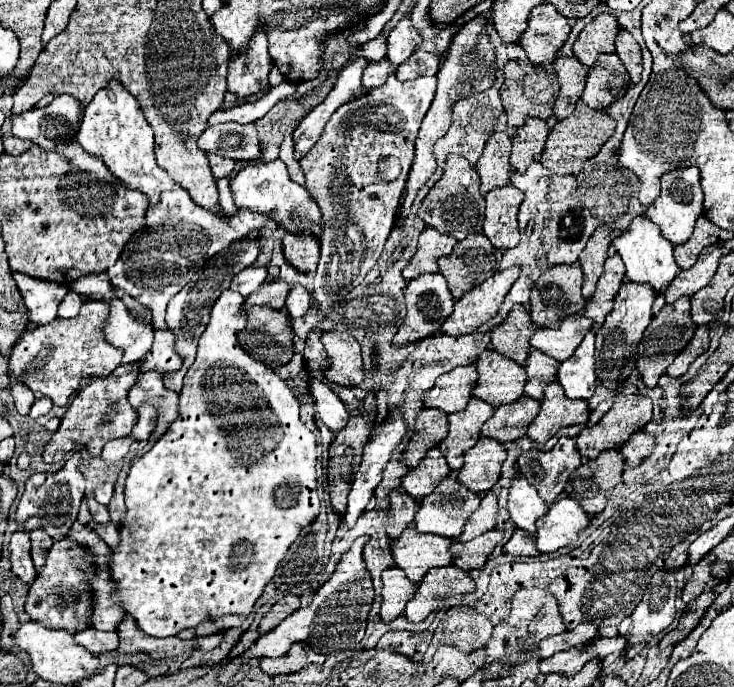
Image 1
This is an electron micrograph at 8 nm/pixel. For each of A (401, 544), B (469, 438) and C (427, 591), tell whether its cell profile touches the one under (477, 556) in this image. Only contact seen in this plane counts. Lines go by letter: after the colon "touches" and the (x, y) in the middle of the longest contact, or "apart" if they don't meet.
A: touches (452, 553)
B: apart
C: touches (460, 568)

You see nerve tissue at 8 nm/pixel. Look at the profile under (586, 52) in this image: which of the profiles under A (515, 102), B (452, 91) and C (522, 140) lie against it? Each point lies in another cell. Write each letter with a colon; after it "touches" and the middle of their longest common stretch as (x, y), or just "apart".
A: apart
B: apart
C: apart

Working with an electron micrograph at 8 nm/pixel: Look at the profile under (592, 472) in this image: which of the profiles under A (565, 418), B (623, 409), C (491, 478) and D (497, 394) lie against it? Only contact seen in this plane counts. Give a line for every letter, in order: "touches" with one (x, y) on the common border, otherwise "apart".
A: apart
B: touches (601, 452)
C: apart
D: apart

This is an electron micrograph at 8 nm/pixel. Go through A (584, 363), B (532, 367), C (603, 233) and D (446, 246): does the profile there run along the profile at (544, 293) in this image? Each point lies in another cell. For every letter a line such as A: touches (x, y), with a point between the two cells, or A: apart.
A: apart
B: apart
C: touches (583, 281)
D: apart

